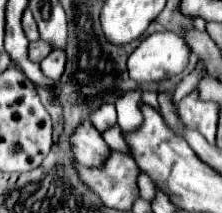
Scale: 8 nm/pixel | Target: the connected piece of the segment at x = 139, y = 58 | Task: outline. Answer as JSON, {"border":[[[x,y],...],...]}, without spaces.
{"border":[[[161,31],[145,37],[129,55],[127,69],[137,83],[161,83],[183,73],[189,63],[189,45],[173,31]]]}

